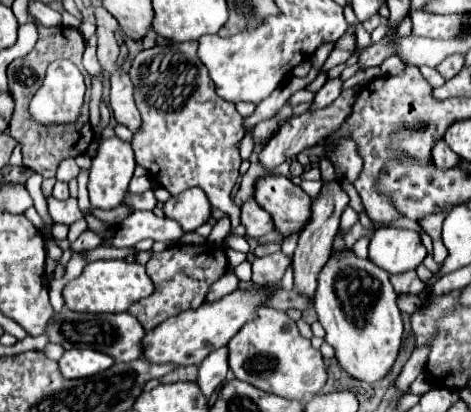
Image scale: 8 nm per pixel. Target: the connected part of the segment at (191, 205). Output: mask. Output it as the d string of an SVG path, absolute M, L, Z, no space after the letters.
M190 188L170 198L164 204L164 214L176 220L184 232L192 232L210 218L212 204L206 200L206 194L200 188Z

